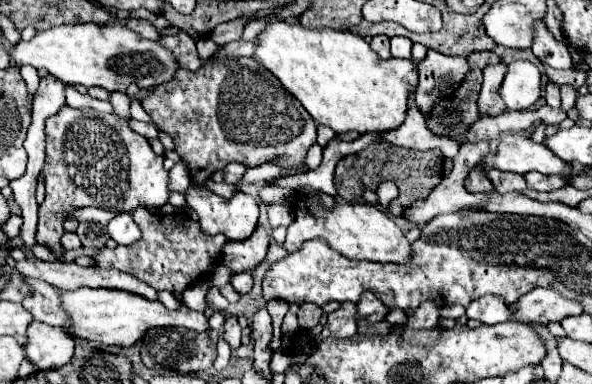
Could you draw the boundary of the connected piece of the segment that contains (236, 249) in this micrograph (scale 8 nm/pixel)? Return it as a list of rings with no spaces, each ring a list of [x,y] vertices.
[[[257,226],[257,230],[253,232],[253,236],[249,240],[241,240],[241,242],[227,242],[223,246],[223,264],[229,266],[235,274],[245,272],[255,268],[259,262],[263,262],[267,248],[269,248],[269,234],[263,226]]]

